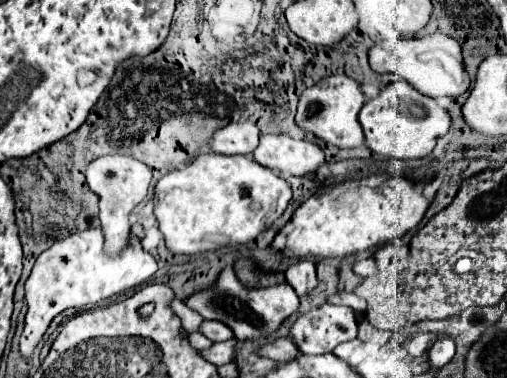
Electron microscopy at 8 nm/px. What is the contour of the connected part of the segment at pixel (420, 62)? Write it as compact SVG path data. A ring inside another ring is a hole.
M432 33L424 37L414 39L394 39L394 41L382 41L370 49L370 67L376 73L394 73L408 81L414 89L422 91L422 95L428 97L456 97L462 95L468 85L468 73L462 65L462 53L458 41L452 37L446 37L442 33Z

